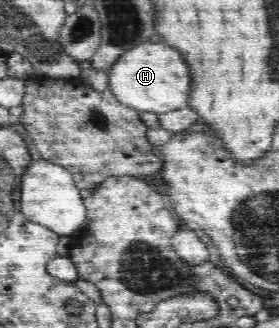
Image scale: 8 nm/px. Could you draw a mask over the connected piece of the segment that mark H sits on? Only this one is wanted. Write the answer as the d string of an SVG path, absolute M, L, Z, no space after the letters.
M153 42L135 44L114 60L108 75L108 88L119 102L135 111L155 112L159 115L186 107L185 92L189 90L190 72L181 54L177 54L177 50L171 46Z

